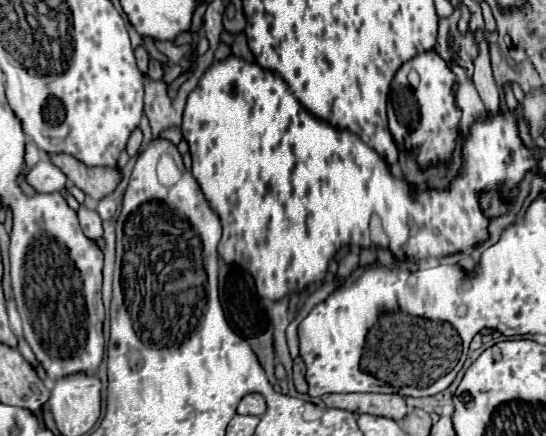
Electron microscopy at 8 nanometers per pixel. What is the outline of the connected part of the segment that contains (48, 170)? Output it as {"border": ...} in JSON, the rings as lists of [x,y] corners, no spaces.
{"border":[[[49,159],[39,161],[39,163],[27,173],[27,183],[33,185],[35,191],[39,191],[39,193],[65,191],[65,193],[73,195],[73,197],[83,205],[83,203],[85,203],[85,193],[83,193],[79,187],[75,187],[75,185],[71,185],[71,183],[67,183],[67,181],[69,181],[69,179],[65,177],[65,173],[63,173],[59,167],[55,167]]]}

